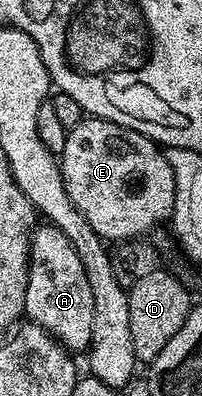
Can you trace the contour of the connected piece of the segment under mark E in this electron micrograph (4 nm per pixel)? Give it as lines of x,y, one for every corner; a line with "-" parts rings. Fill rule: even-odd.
83,117
80,124
66,131
64,152
60,156
64,188
72,196
72,204
80,208
84,220
107,243
117,244
127,240
138,240
153,226
169,219
174,213
176,180
172,176
172,164
168,164
163,147
148,136
120,124
112,124
103,118

